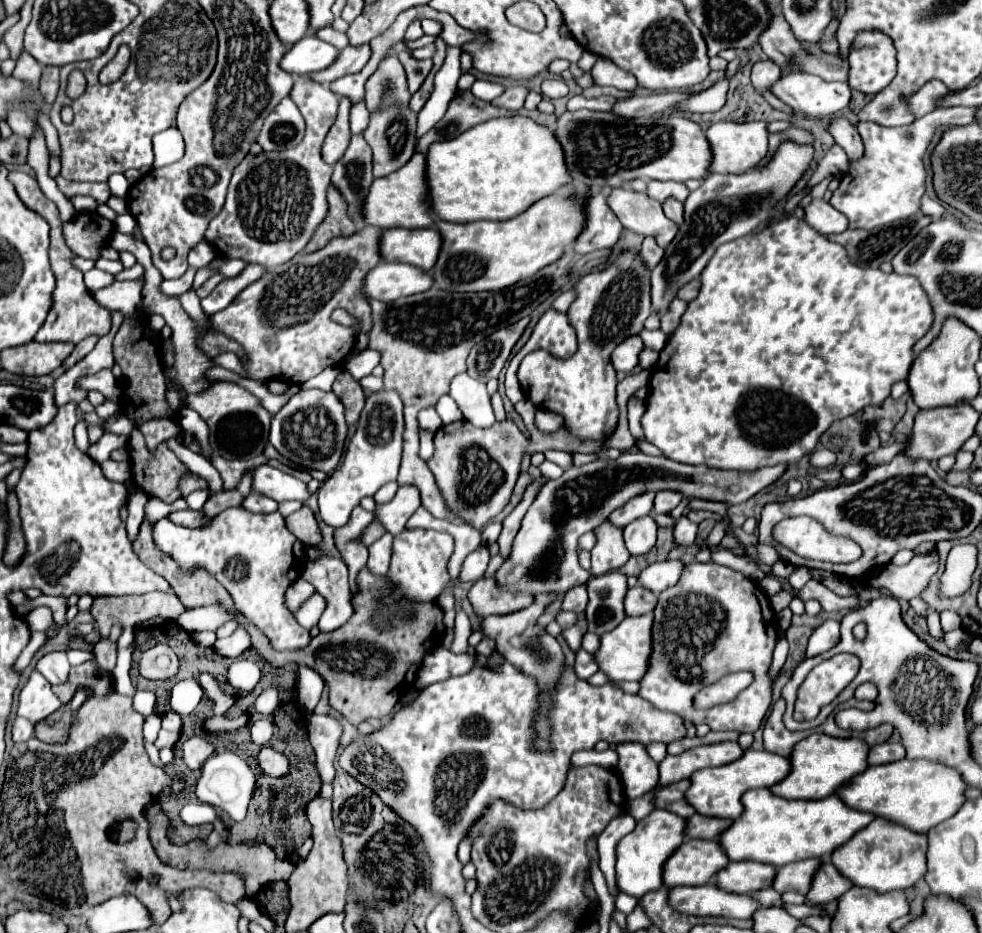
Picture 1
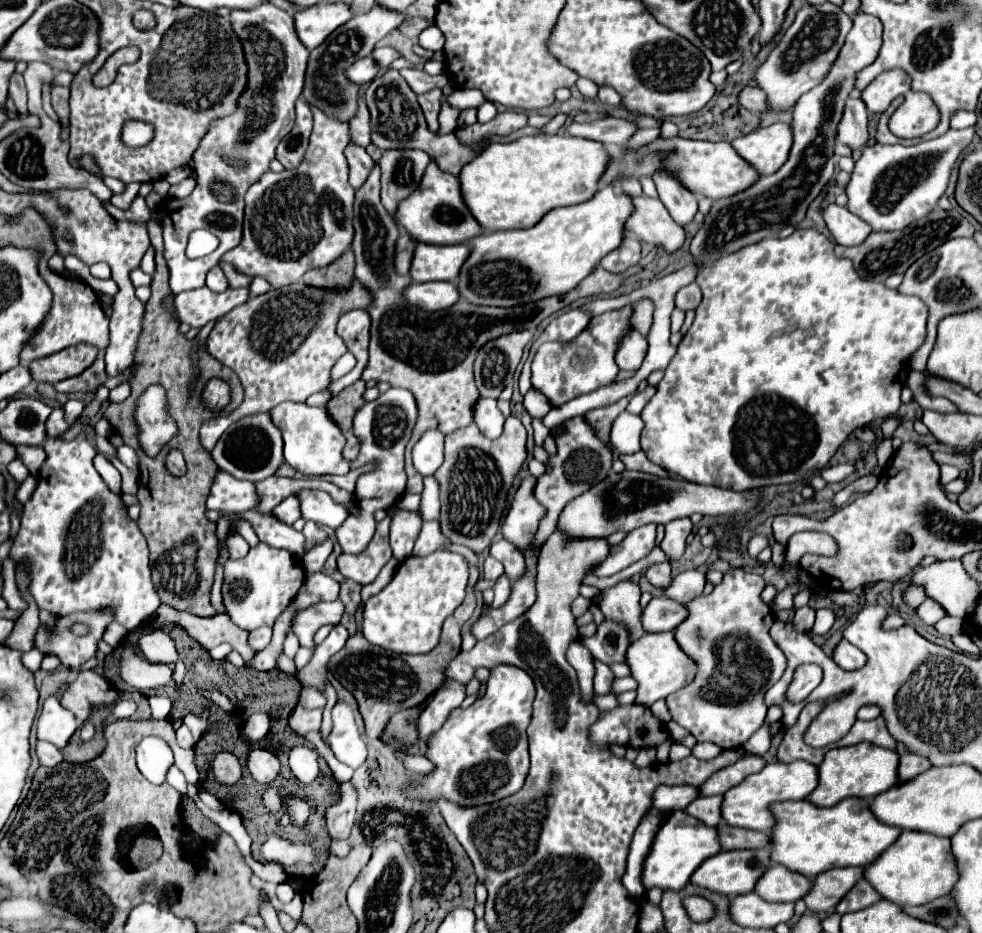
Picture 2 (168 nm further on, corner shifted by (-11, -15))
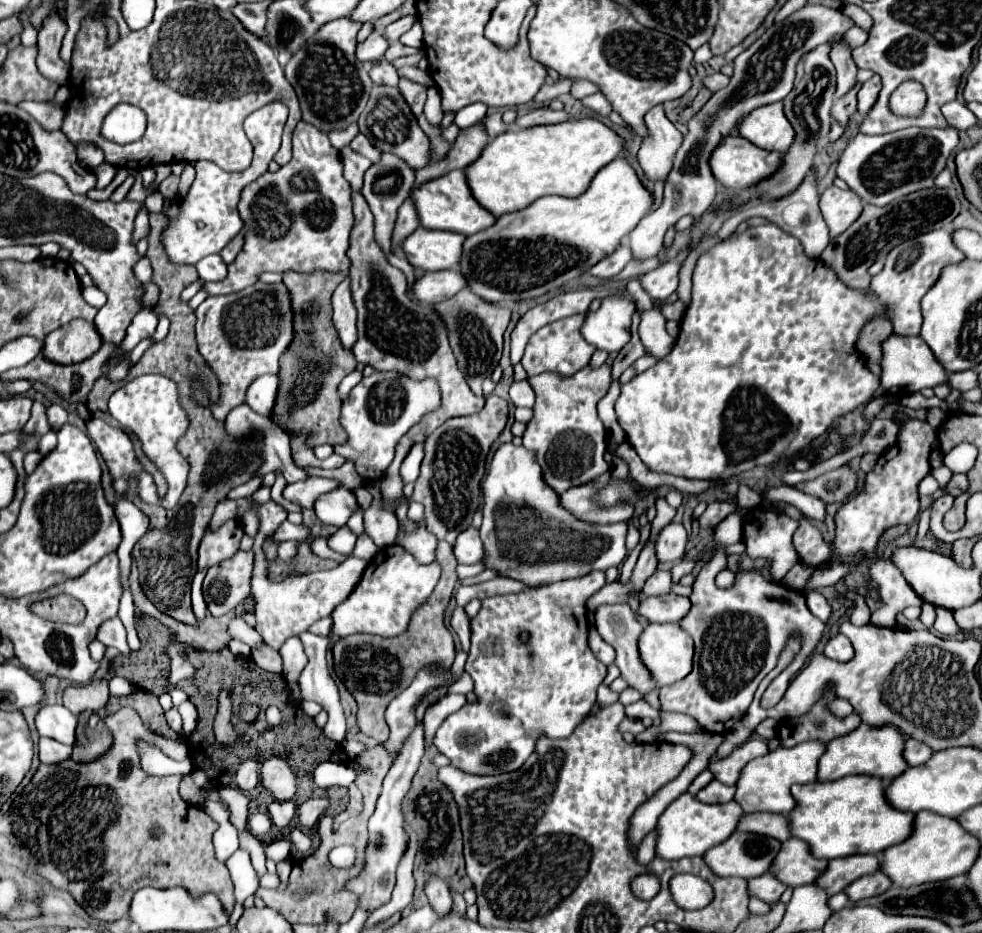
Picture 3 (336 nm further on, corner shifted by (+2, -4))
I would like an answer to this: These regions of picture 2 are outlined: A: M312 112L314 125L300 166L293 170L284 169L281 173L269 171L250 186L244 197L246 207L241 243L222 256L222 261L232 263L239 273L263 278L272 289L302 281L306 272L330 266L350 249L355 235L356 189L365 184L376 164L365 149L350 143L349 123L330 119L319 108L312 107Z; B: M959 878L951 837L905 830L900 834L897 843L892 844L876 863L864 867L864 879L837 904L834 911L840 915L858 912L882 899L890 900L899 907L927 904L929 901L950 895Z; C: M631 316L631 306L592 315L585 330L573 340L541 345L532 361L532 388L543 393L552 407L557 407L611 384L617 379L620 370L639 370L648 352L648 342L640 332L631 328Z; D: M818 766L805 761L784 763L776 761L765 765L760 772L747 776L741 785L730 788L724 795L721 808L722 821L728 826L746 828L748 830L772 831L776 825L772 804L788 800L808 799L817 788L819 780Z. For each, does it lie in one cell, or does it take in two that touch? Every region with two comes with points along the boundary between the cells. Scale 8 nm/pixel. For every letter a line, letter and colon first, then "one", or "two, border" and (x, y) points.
A: two, border (350, 143), (343, 150), (343, 155), (348, 166), (348, 182), (355, 189)
B: two, border (864, 879), (871, 884), (882, 898)
C: two, border (632, 330), (628, 331), (617, 342), (616, 349), (613, 352), (614, 362), (620, 369)
D: one

